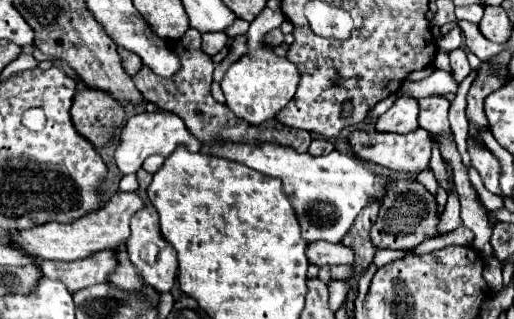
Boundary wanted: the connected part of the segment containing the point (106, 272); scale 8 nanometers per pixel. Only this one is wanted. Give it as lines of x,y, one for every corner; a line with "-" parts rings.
101,250
95,252
93,256
87,256
85,260
77,262
53,262
53,260
43,260
41,262
41,272
51,278
59,280
69,288
69,292
77,292
83,288
89,288
93,284
105,282
119,266
119,260
113,250

